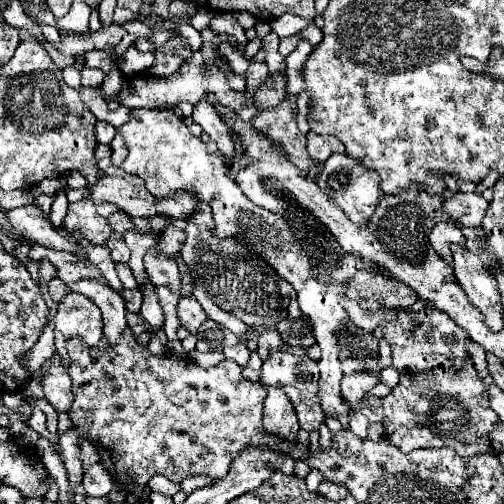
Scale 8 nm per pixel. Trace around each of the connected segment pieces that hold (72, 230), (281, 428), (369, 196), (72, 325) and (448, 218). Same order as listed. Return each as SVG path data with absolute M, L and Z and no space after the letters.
M86 199L68 205L64 229L76 239L86 239L90 245L106 245L108 237L112 235L110 223L100 217L96 213L96 205Z
M266 389L268 395L264 399L264 429L286 441L296 441L298 435L298 417L292 409L292 403L280 389Z
M332 153L328 157L328 161L322 165L320 173L318 173L318 181L320 189L332 199L336 201L344 213L356 223L356 225L366 225L368 217L374 213L376 205L380 203L380 199L384 197L384 191L380 189L380 175L374 169L364 167L362 163L358 163L356 159L352 159L346 153Z
M68 293L58 305L56 331L66 339L80 337L84 345L96 345L102 337L100 309L80 293Z
M456 193L454 197L446 199L446 203L436 211L436 221L452 223L458 219L464 227L478 227L484 213L488 209L488 201L476 193Z

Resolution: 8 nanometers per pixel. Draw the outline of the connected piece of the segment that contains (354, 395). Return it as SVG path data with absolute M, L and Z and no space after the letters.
M356 373L342 377L342 399L350 407L350 411L356 411L364 397L368 397L368 391L378 383L378 377L370 373Z

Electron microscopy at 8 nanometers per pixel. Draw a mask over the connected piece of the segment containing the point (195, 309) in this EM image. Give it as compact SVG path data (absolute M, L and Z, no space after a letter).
M180 297L178 319L180 319L180 325L190 331L190 335L196 335L198 327L208 319L208 315L204 313L204 309L194 297Z

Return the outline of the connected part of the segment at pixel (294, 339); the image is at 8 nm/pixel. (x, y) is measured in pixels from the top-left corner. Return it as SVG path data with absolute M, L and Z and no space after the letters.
M296 299L290 301L288 305L288 315L276 325L276 331L280 333L282 341L290 347L312 347L316 345L314 333L312 333L312 323L310 319L298 309Z

